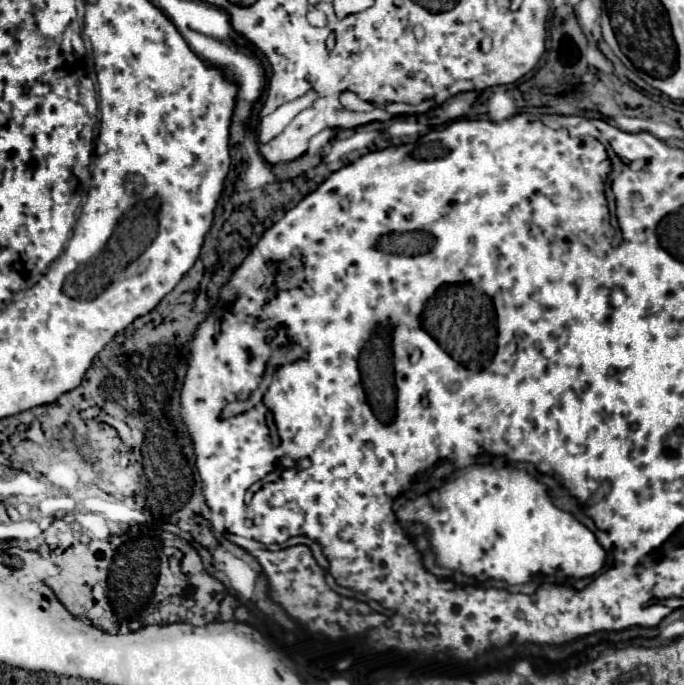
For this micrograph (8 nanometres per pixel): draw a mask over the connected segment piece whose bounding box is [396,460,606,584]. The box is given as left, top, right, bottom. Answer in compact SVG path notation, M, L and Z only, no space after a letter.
M494 460L490 466L472 466L460 472L458 478L448 482L442 490L408 502L396 516L400 522L426 522L432 530L432 548L438 554L438 562L478 580L492 578L506 580L508 584L524 584L530 578L538 578L538 574L540 578L554 574L584 578L596 574L606 560L606 552L598 546L596 536L574 516L558 510L546 486L500 460Z

